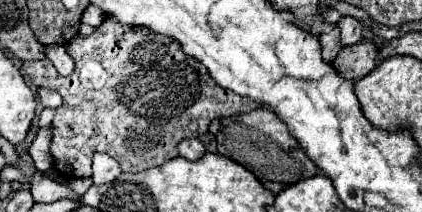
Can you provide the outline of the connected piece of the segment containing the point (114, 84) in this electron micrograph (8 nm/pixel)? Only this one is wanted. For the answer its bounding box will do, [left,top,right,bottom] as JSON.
[23,17,261,179]

